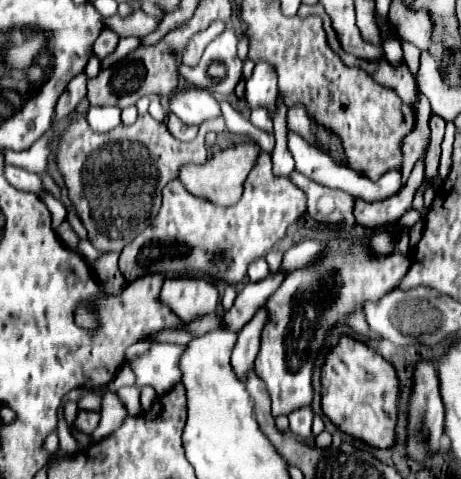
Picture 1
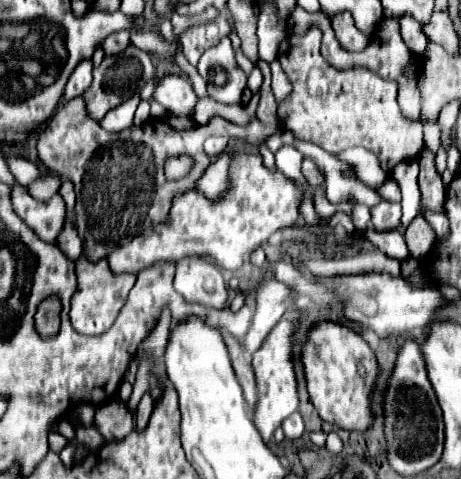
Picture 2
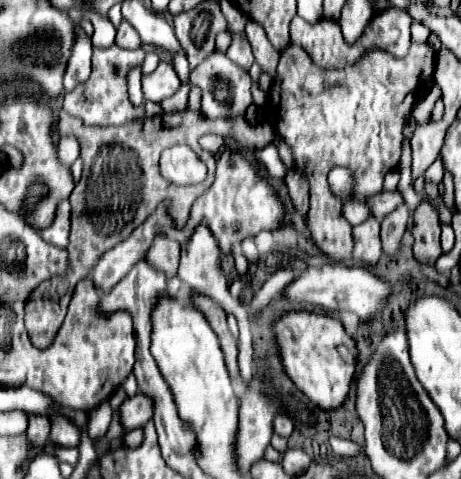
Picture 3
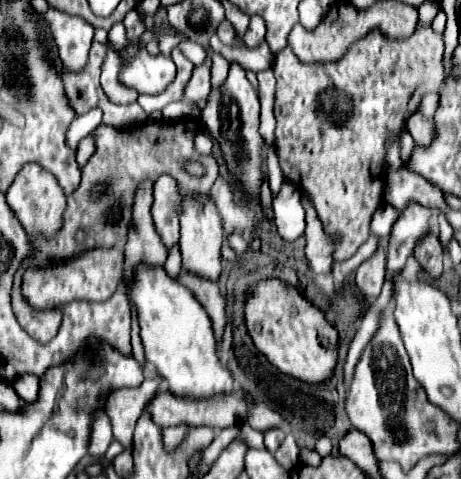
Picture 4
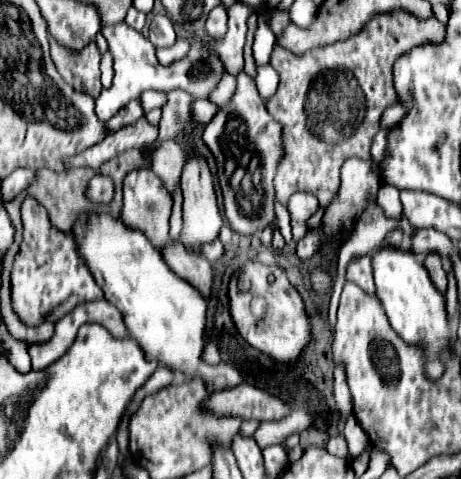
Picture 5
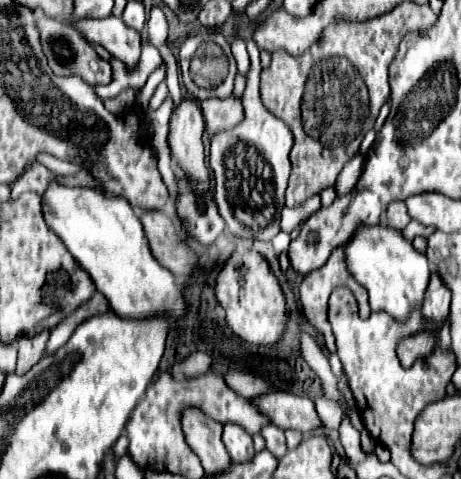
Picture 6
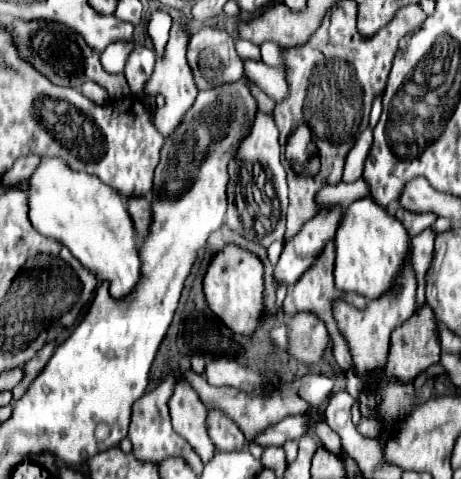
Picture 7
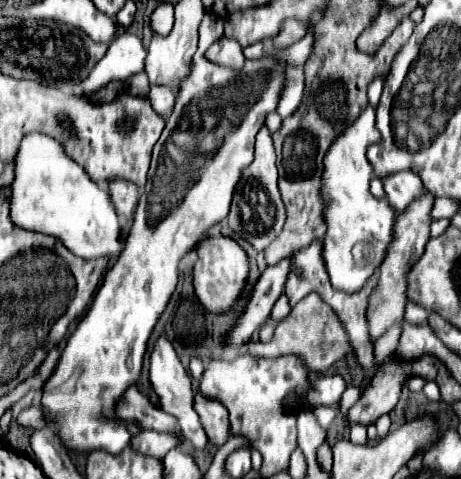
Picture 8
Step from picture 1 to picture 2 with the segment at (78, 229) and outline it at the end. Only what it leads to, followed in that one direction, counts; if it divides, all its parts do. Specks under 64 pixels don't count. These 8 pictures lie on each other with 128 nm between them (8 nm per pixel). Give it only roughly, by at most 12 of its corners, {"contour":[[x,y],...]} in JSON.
{"contour":[[63,181],[59,192],[66,209],[73,210],[76,194],[72,182]]}

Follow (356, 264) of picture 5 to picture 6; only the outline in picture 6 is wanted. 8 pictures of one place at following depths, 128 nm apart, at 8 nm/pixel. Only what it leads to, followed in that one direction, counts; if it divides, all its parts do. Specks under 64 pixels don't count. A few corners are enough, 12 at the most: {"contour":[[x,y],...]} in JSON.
{"contour":[[344,248],[300,282],[302,314],[324,334],[336,354],[326,316],[328,296],[350,288],[358,306],[370,308],[368,294],[344,272]]}

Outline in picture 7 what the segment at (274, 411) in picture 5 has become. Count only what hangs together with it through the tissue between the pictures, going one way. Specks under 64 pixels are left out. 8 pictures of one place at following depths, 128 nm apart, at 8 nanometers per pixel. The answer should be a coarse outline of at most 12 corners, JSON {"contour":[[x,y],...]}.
{"contour":[[314,424],[328,452],[342,456],[340,438],[328,424]]}

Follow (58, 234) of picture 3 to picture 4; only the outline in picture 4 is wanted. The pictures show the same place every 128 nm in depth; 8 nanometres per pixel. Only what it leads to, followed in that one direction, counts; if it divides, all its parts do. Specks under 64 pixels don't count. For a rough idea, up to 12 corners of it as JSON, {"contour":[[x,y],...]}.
{"contour":[[26,164],[6,200],[28,234],[60,230],[66,194]]}

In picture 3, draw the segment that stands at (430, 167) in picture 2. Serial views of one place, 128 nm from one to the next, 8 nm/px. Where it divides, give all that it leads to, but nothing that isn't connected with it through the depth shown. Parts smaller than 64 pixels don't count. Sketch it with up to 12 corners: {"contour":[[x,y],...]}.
{"contour":[[424,200],[414,212],[414,258],[434,266],[442,256],[440,222]]}

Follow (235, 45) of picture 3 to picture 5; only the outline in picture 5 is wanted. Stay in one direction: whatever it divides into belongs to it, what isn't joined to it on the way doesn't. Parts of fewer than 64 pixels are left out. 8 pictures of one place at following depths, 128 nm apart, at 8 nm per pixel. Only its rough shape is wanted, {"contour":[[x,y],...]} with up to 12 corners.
{"contour":[[226,8],[208,14],[206,32],[214,40],[226,34]]}

